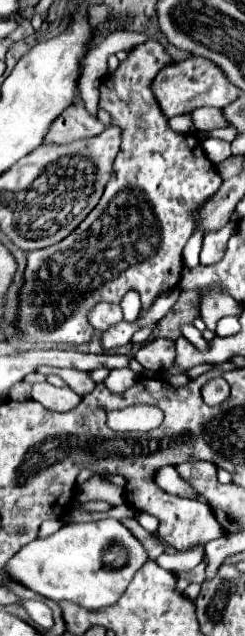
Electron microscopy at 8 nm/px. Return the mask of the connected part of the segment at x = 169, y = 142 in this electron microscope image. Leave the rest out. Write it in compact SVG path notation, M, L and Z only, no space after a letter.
M149 39L147 43L135 47L133 51L129 51L129 57L127 61L119 63L117 71L109 77L105 77L105 81L101 83L101 101L99 101L99 107L107 109L111 113L111 119L115 125L119 125L123 129L123 143L121 143L121 149L119 149L119 155L115 159L115 167L113 167L113 175L105 187L105 193L99 201L99 205L85 217L85 221L75 229L75 233L71 233L71 237L67 237L67 241L61 241L59 245L53 245L51 249L41 249L41 251L35 251L35 253L29 253L27 257L27 269L25 269L25 285L21 289L21 317L19 317L19 331L23 335L25 341L37 341L37 343L57 343L57 345L65 345L65 347L77 347L77 345L87 345L91 341L91 333L93 333L93 327L89 325L87 321L87 313L91 309L91 305L99 303L99 301L111 301L111 303L119 303L121 297L135 289L141 293L141 303L143 305L151 305L151 301L155 301L155 297L159 293L163 293L163 289L171 289L179 283L181 279L181 271L183 271L183 257L181 257L181 251L187 243L187 239L191 237L195 225L197 225L197 213L199 213L199 207L221 187L221 177L217 173L217 169L213 167L213 163L207 159L205 151L203 151L203 143L191 135L191 133L177 133L169 127L167 123L167 117L161 113L161 107L151 91L151 83L153 79L157 77L157 73L171 63L171 55L167 53L167 49L157 41L157 39Z

